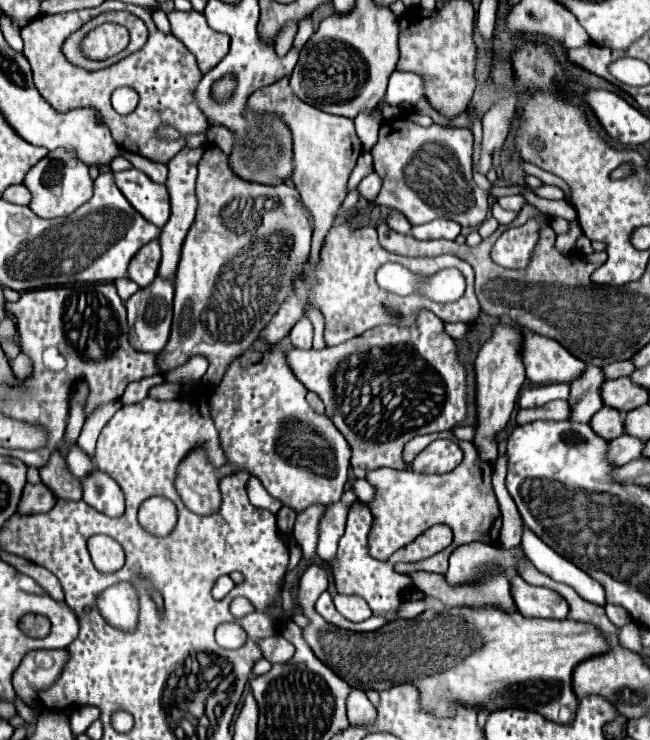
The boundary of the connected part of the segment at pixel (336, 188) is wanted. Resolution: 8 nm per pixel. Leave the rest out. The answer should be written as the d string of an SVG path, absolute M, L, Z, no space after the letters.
M289 76L253 92L247 100L247 108L257 114L277 114L289 128L293 140L293 184L313 212L313 248L319 250L325 234L333 226L337 210L347 196L347 180L361 154L361 144L355 134L353 120L321 112L319 108L297 100L289 88Z

